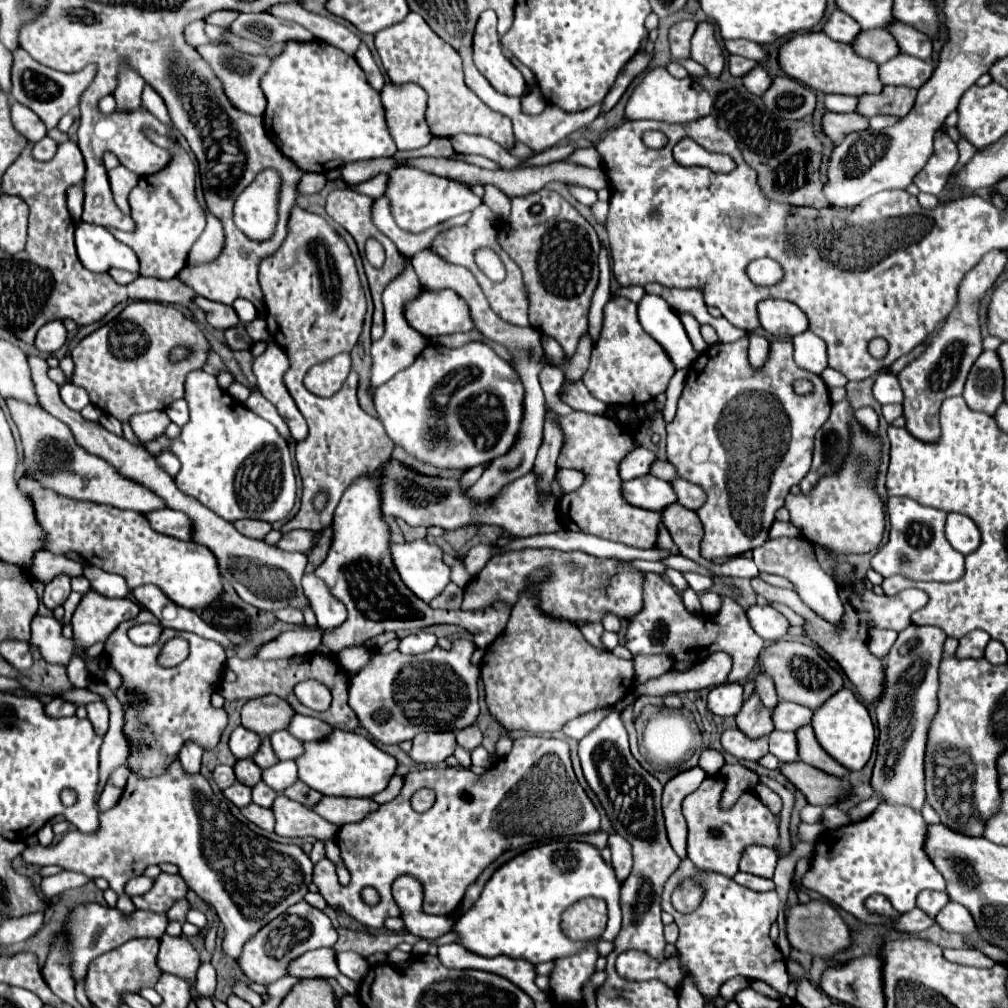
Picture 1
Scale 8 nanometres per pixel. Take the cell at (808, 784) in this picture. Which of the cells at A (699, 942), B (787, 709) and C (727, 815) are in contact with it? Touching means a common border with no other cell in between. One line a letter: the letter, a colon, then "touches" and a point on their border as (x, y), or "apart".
A: apart
B: apart
C: apart

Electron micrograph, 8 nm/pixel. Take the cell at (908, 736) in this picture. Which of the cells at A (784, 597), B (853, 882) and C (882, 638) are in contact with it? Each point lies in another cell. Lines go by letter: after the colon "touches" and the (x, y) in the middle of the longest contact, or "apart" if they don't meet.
A: touches (883, 681)
B: touches (902, 805)
C: touches (891, 646)

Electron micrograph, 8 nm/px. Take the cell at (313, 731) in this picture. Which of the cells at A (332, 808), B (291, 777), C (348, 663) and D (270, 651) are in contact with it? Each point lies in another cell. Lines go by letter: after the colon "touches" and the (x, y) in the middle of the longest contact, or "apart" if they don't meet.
A: apart
B: apart
C: apart
D: apart

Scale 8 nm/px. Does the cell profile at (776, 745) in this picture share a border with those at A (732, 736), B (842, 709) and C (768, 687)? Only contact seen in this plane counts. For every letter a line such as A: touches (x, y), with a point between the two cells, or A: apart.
A: touches (768, 743)
B: apart
C: apart

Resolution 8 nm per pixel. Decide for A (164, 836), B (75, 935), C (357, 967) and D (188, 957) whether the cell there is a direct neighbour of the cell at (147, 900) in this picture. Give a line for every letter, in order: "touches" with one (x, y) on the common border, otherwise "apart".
A: touches (184, 880)
B: touches (150, 911)
C: apart
D: apart

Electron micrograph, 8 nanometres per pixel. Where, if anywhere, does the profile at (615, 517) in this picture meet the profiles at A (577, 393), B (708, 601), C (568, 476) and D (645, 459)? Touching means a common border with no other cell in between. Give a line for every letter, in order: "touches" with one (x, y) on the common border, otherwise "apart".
A: touches (588, 412)
B: apart
C: touches (576, 469)
D: touches (622, 460)

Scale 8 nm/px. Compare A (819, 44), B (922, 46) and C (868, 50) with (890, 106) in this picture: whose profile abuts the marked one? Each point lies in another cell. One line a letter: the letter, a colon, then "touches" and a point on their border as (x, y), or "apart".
A: touches (872, 93)
B: apart
C: apart

